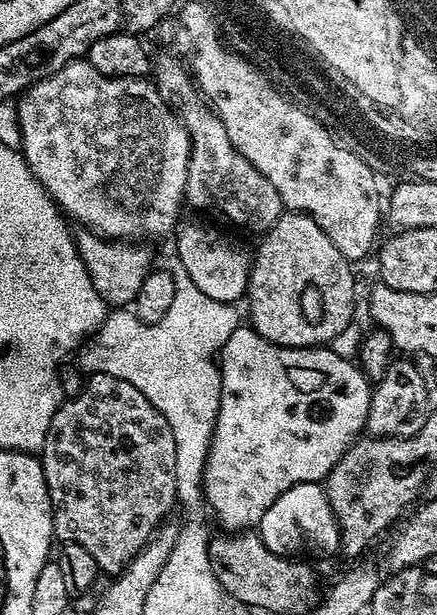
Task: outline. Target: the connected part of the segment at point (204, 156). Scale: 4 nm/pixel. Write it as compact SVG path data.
M165 61L158 69L156 66L155 77L156 73L157 92L189 132L189 174L185 184L185 201L209 213L222 213L233 225L254 229L257 235L264 234L281 218L283 206L279 191L275 191L269 180L231 143L227 127L223 127L216 113L203 100L184 64Z

